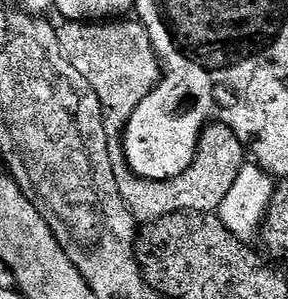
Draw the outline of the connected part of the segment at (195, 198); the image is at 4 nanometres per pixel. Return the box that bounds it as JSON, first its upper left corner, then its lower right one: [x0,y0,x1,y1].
[114,123,248,225]

